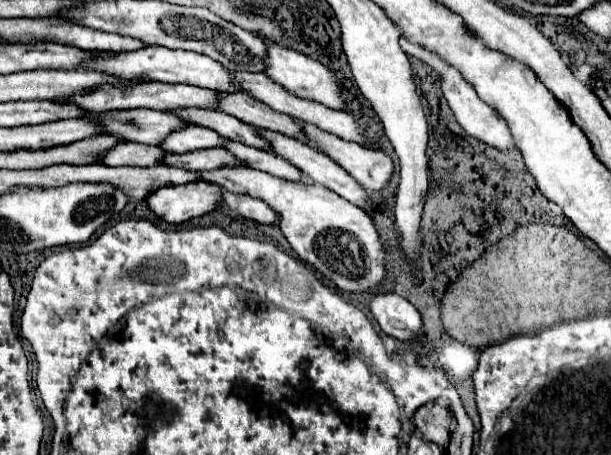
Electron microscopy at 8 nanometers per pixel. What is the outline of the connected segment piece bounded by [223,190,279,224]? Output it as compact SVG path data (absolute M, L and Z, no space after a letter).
M223 192L223 202L229 210L243 214L245 218L257 220L261 224L273 224L279 220L279 216L261 200L255 200L251 196L239 196L239 194L231 194L231 192Z

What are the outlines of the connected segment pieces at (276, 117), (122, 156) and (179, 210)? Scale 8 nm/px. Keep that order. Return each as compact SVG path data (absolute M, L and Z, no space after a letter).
M217 92L217 98L221 100L221 112L229 112L231 116L245 120L245 124L253 124L255 128L283 132L295 140L309 144L309 140L301 132L299 124L291 116L271 110L269 106L251 98L249 94L245 94L245 92Z
M127 142L117 144L117 148L109 148L105 156L101 156L101 164L105 166L153 166L161 164L165 152L157 146Z
M197 180L197 184L179 184L177 188L167 186L153 192L149 200L149 208L171 224L185 222L195 216L203 216L221 206L221 186L205 180Z

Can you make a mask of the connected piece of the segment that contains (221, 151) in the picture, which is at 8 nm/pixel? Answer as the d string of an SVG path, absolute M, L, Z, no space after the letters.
M205 148L201 152L187 152L187 154L167 154L165 156L167 166L185 168L185 170L213 170L221 166L235 166L241 164L235 160L231 152L225 148Z

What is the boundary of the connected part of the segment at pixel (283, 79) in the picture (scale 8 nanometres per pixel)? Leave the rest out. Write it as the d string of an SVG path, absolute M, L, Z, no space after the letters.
M271 44L265 52L265 74L273 82L281 84L287 92L293 92L295 96L315 100L315 102L329 106L329 108L335 108L335 110L341 110L345 104L345 100L339 92L339 82L333 76L333 72L329 68L325 68L321 62L311 60L309 56L305 56L297 50L291 50L291 48L285 48L279 44Z

